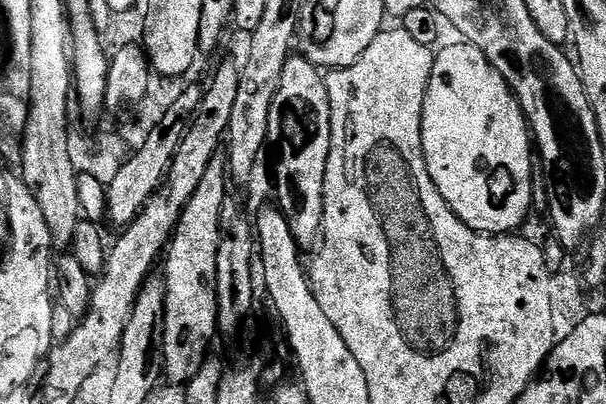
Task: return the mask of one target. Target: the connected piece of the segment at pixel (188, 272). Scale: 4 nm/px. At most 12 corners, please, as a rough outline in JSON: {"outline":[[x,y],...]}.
{"outline":[[228,159],[208,161],[166,263],[164,375],[185,385],[218,329]]}

